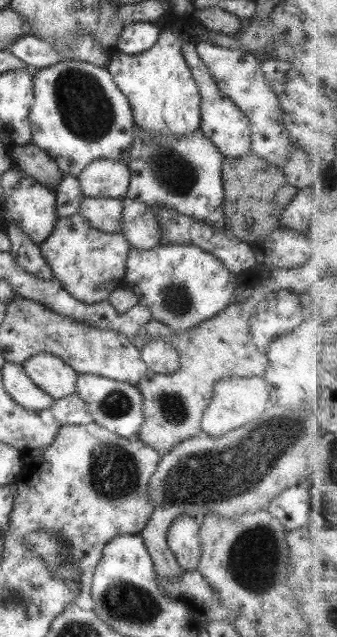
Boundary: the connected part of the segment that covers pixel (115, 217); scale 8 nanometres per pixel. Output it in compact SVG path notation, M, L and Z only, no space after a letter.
M84 197L77 206L77 212L96 230L106 233L121 230L121 199Z

